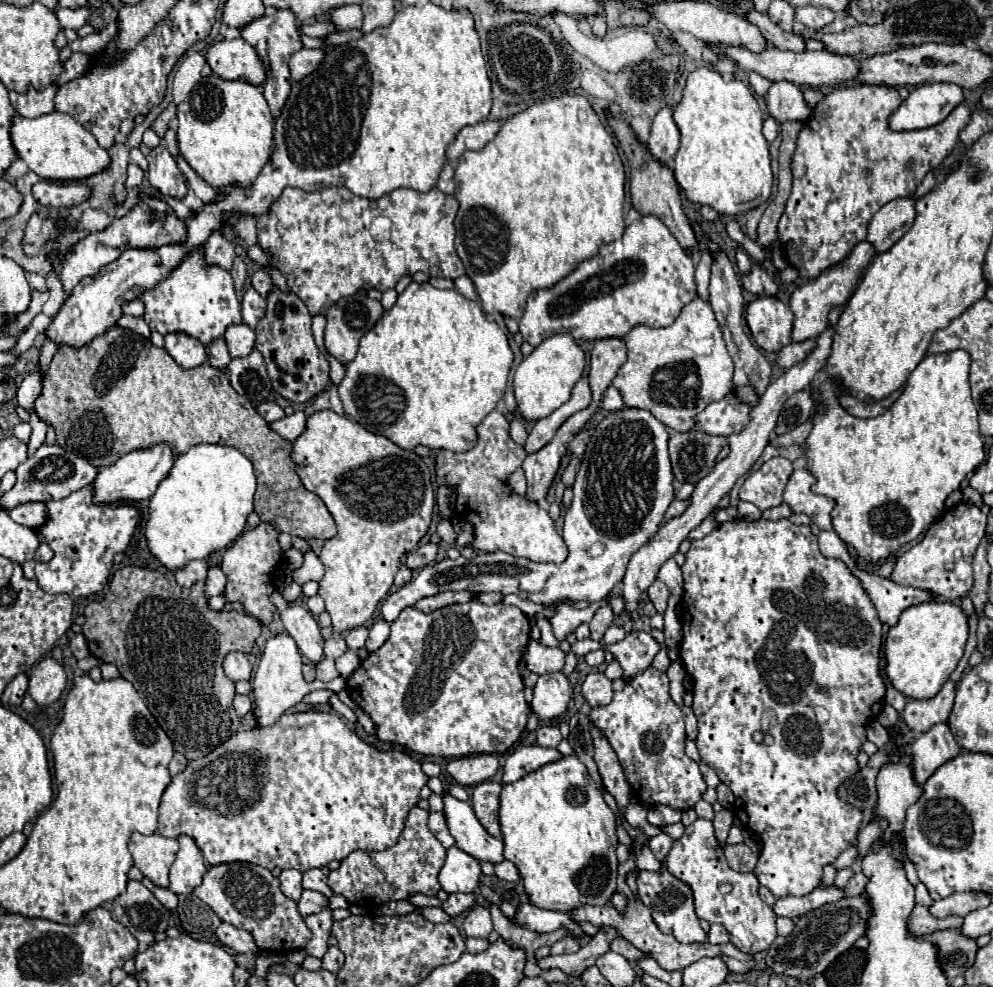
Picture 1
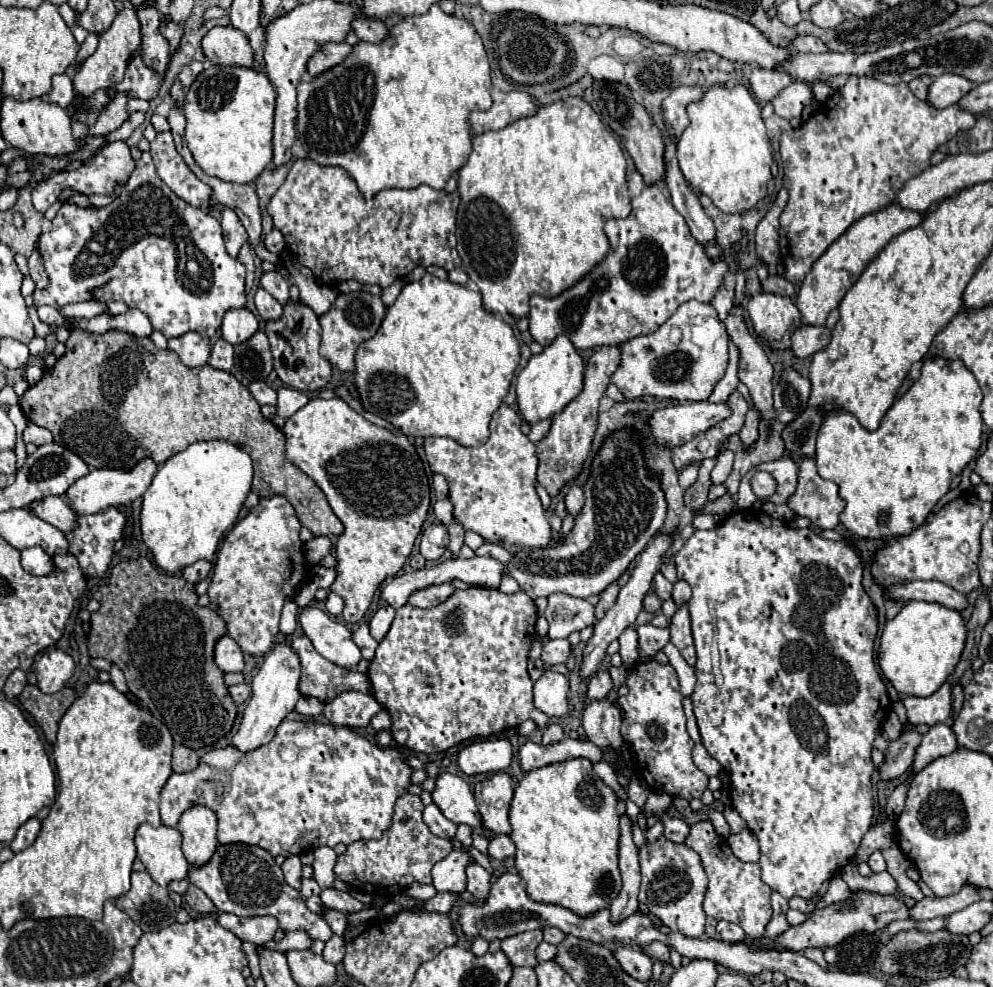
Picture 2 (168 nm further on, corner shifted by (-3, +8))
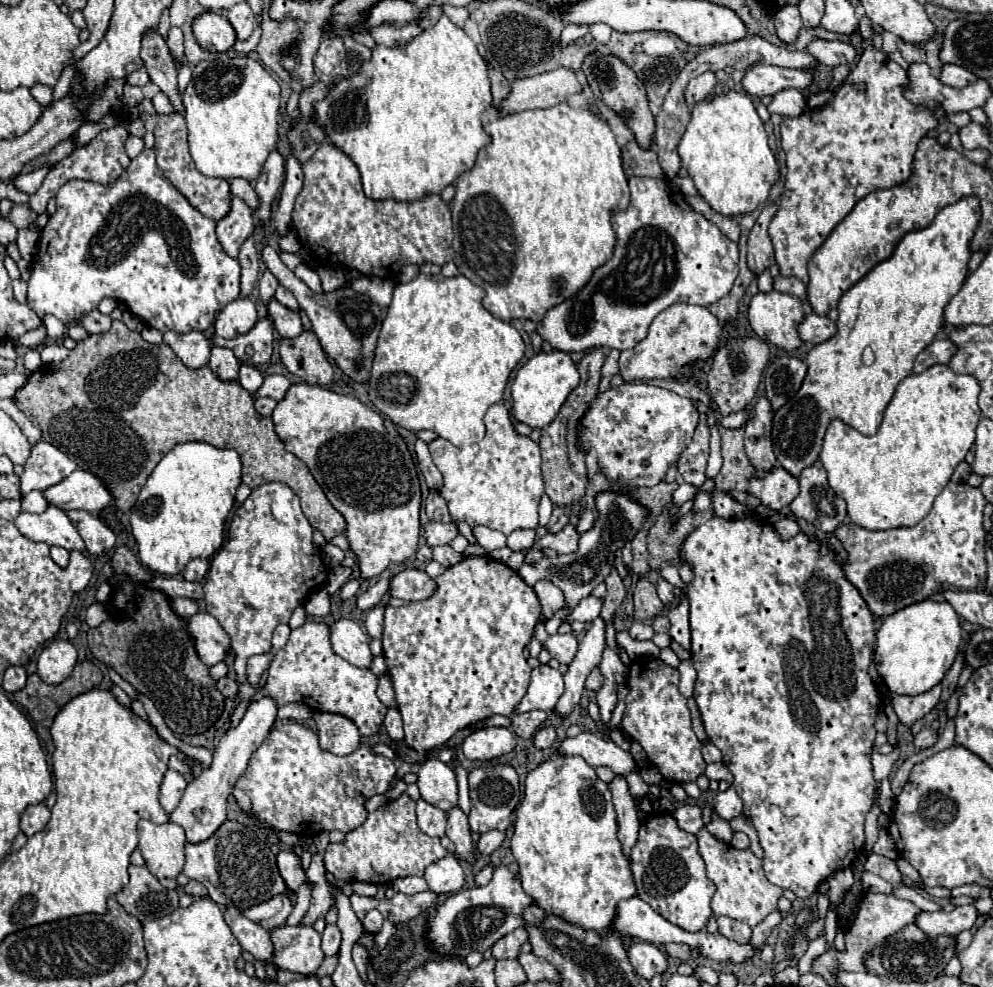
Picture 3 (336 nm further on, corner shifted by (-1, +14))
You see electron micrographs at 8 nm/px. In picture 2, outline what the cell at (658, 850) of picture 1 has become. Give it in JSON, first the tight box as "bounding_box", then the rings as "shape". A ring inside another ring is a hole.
{"bounding_box":[663,818,689,842],"shape":[[[667,818],[663,834],[671,838],[671,842],[685,842],[689,834],[689,824],[683,818]]]}

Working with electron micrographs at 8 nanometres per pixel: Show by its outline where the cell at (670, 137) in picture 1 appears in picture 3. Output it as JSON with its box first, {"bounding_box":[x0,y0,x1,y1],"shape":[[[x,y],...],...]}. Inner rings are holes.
{"bounding_box":[685,72,715,106],"shape":[[[705,72],[697,78],[693,78],[689,84],[687,84],[687,90],[685,90],[685,102],[687,106],[707,98],[715,88],[715,74],[713,72]]]}

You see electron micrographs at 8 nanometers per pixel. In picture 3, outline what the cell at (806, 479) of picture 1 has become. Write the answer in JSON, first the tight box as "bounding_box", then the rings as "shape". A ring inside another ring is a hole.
{"bounding_box":[789,466,847,532],"shape":[[[807,466],[799,474],[799,496],[789,504],[797,518],[805,518],[823,532],[833,532],[847,516],[845,500],[839,498],[827,484],[827,472],[823,466]]]}

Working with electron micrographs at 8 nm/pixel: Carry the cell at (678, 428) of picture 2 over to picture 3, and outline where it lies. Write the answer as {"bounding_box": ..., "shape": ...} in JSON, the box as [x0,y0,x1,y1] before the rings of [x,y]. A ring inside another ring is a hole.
{"bounding_box":[581,382,699,486],"shape":[[[625,382],[619,388],[609,388],[607,392],[599,394],[591,402],[581,424],[585,426],[581,446],[585,448],[585,452],[589,448],[597,450],[597,462],[611,480],[631,486],[655,486],[665,478],[669,464],[673,464],[691,442],[693,432],[699,424],[699,410],[695,408],[693,400],[677,396],[675,392],[669,392],[665,388],[655,388],[645,382]]]}

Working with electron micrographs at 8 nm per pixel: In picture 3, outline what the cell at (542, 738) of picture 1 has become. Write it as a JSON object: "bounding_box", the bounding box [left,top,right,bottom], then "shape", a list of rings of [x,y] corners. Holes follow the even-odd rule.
{"bounding_box":[535,726,557,750],"shape":[[[545,726],[545,728],[541,728],[541,730],[535,734],[535,746],[541,748],[541,750],[545,750],[545,748],[549,748],[549,746],[555,742],[555,738],[557,738],[555,728],[553,728],[553,726]]]}

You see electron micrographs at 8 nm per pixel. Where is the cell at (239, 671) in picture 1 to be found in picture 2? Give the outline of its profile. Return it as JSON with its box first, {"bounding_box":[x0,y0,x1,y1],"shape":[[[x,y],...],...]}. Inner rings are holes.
{"bounding_box":[213,636,243,672],"shape":[[[221,636],[217,640],[213,658],[215,658],[215,664],[223,672],[241,672],[243,670],[243,652],[239,650],[237,642],[229,636]]]}

